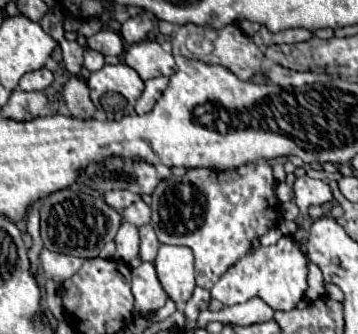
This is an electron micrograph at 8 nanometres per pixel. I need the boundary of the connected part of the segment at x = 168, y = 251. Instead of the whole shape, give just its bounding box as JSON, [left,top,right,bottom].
[155,245,195,301]

